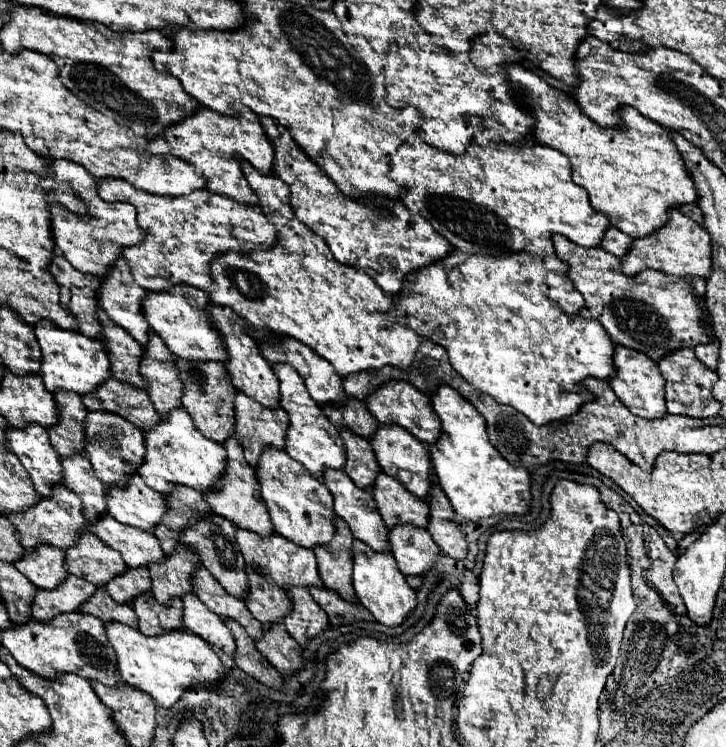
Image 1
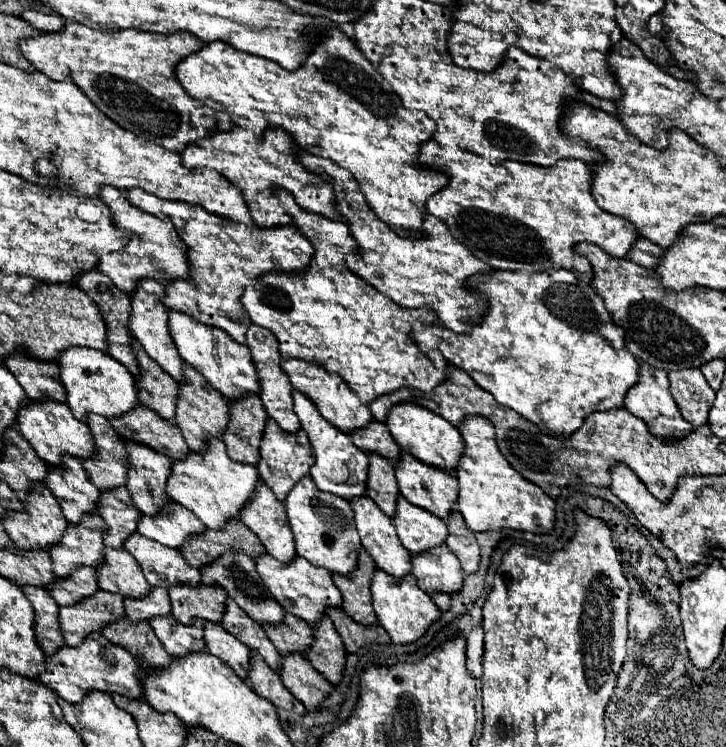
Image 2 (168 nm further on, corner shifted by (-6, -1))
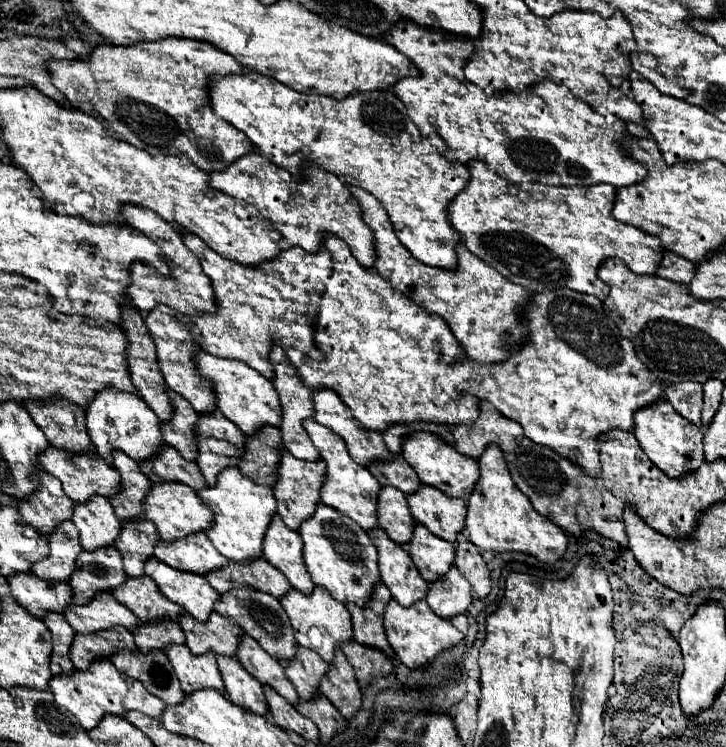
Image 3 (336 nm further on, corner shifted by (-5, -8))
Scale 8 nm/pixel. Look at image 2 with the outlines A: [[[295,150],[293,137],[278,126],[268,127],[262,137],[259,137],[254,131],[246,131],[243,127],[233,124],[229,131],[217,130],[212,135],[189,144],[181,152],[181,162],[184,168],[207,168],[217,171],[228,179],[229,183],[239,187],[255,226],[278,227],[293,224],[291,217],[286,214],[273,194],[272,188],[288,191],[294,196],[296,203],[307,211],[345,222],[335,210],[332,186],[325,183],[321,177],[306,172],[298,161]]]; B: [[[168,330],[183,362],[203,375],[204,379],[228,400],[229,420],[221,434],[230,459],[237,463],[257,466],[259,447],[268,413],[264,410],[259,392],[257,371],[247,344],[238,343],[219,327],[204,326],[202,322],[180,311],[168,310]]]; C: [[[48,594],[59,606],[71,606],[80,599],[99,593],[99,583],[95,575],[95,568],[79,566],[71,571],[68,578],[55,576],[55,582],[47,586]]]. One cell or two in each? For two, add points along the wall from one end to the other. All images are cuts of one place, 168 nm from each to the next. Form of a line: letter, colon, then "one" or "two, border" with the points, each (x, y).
A: one
B: two, border (256, 394), (248, 392), (228, 401)
C: one

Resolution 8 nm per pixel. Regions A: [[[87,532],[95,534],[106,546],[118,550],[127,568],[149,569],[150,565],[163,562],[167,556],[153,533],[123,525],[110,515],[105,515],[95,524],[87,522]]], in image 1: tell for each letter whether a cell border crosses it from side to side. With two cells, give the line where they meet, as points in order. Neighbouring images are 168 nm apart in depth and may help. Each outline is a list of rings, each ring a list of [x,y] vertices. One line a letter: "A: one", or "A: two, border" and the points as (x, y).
A: one

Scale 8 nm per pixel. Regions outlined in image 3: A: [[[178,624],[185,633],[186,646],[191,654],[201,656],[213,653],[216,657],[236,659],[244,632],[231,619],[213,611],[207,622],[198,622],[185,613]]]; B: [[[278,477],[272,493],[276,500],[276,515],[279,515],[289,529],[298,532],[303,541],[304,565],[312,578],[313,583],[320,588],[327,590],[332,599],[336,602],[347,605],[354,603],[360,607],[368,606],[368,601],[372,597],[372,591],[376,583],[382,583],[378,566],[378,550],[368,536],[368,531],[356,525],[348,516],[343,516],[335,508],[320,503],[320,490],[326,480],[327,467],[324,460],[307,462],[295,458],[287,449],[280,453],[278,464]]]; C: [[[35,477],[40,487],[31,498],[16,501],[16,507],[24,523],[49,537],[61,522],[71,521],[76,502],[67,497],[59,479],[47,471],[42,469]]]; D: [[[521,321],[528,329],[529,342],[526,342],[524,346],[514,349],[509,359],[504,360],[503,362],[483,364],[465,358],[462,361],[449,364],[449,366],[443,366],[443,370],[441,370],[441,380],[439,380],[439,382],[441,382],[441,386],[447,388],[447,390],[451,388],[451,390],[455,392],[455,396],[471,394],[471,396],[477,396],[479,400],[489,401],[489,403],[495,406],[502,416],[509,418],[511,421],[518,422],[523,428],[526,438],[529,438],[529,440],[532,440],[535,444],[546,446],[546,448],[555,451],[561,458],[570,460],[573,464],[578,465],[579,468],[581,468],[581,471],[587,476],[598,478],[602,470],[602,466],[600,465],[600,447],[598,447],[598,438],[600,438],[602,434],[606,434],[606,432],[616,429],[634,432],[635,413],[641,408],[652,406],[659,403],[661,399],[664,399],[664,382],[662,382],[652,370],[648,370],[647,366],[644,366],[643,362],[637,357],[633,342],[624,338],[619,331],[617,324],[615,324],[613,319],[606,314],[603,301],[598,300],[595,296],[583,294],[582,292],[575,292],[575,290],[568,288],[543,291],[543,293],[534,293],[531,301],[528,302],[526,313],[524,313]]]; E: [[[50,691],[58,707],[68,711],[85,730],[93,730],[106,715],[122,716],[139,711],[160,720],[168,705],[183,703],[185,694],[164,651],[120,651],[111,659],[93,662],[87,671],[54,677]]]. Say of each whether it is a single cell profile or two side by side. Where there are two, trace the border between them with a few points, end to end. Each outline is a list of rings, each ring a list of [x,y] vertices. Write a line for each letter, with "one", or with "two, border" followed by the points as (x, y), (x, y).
A: one
B: two, border (319, 502), (315, 506), (314, 512), (298, 527), (298, 531)
C: one
D: one
E: two, border (110, 659), (123, 674), (137, 679), (148, 691), (168, 704)

